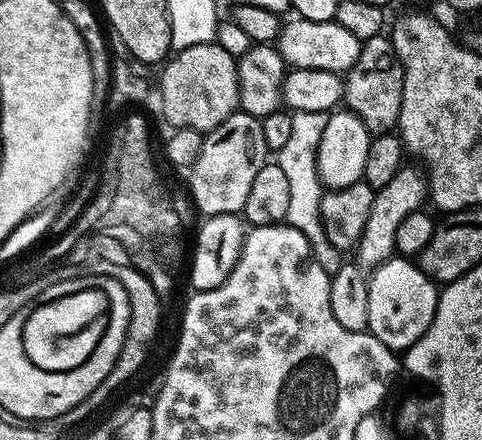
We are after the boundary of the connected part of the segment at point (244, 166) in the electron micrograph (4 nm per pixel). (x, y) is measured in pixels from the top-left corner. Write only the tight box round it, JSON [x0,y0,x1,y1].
[189,111,268,217]

